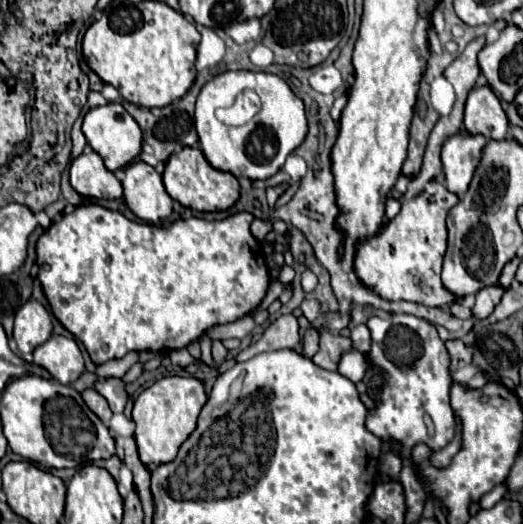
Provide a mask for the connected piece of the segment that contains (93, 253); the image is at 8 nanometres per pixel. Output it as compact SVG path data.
M82 205L76 207L72 213L62 215L60 221L54 221L52 227L38 239L36 243L36 253L38 253L38 279L42 281L44 295L52 307L52 313L56 319L62 323L64 329L68 329L76 339L80 339L90 355L90 359L96 365L102 365L110 359L124 357L128 351L174 351L174 349L184 349L192 341L198 341L210 327L214 325L224 325L242 319L250 311L254 311L262 299L268 293L270 287L270 271L262 253L260 241L250 233L250 223L252 215L250 213L236 213L230 215L222 221L206 221L206 219L179 219L171 224L156 226L148 223L139 223L126 219L118 211L104 209L100 205Z

